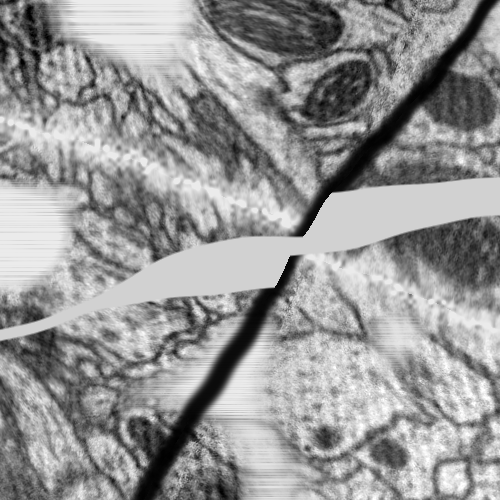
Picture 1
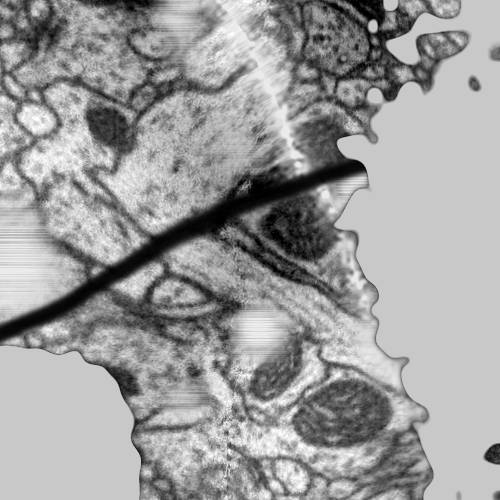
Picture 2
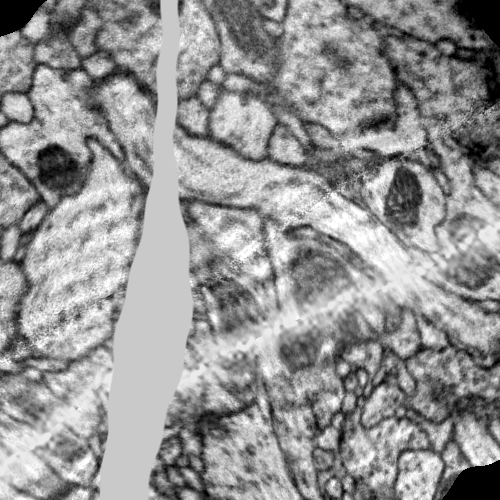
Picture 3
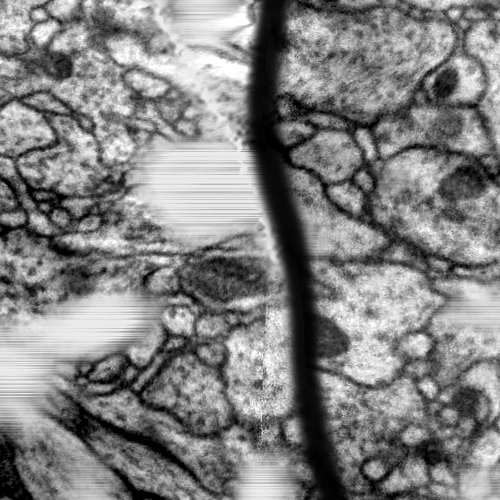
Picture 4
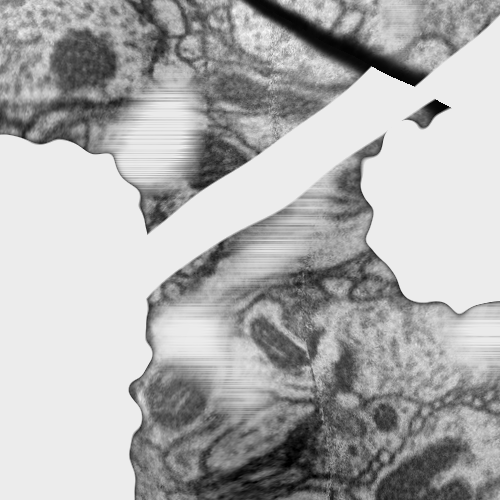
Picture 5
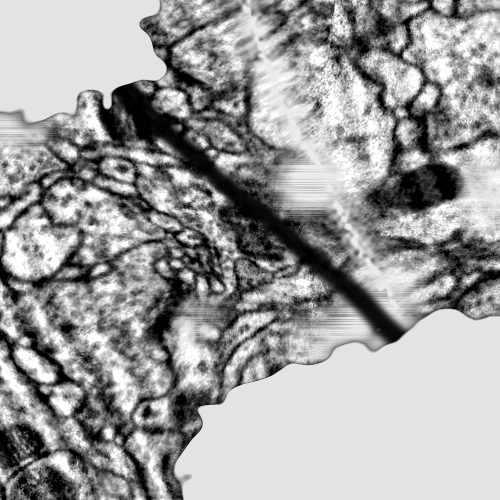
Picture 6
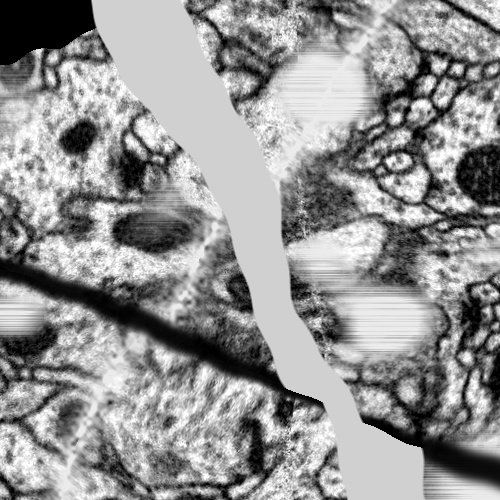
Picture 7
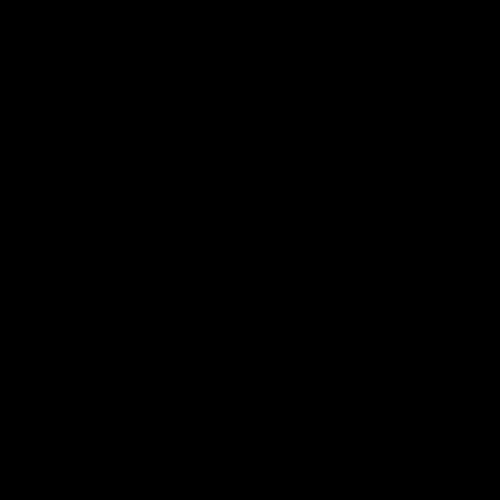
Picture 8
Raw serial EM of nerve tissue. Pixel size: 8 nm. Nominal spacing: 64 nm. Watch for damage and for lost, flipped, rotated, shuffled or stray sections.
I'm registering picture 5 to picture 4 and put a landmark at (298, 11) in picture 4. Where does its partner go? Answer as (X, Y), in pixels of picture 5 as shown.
(362, 395)

